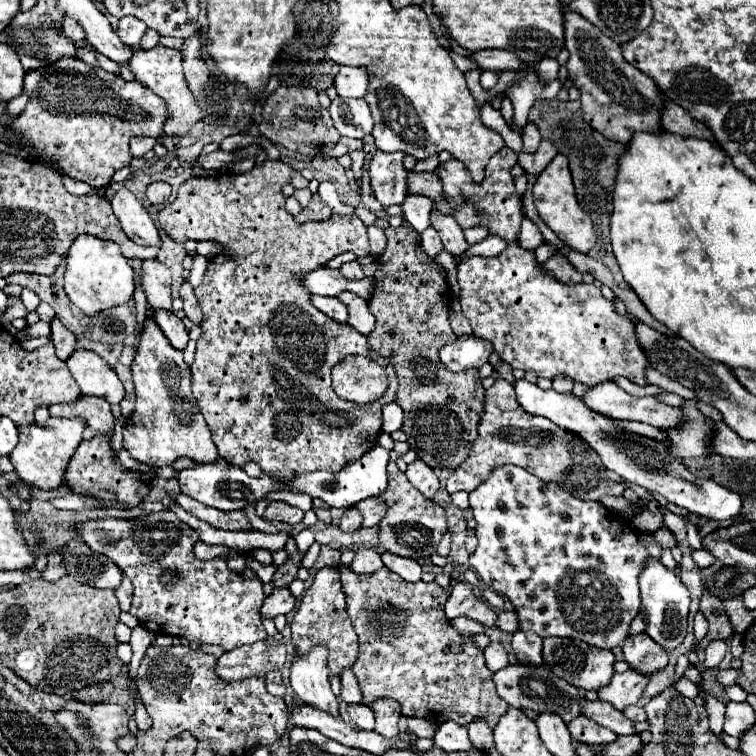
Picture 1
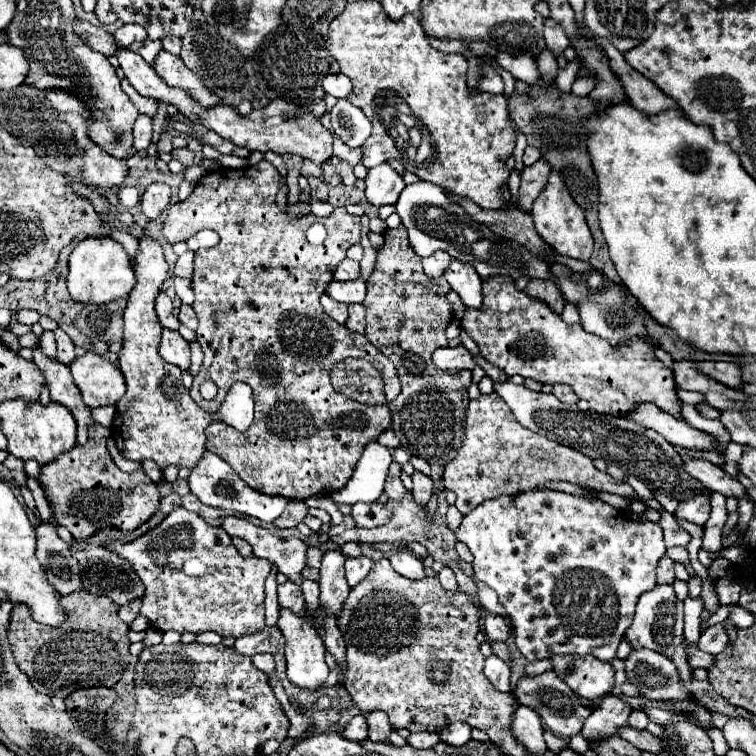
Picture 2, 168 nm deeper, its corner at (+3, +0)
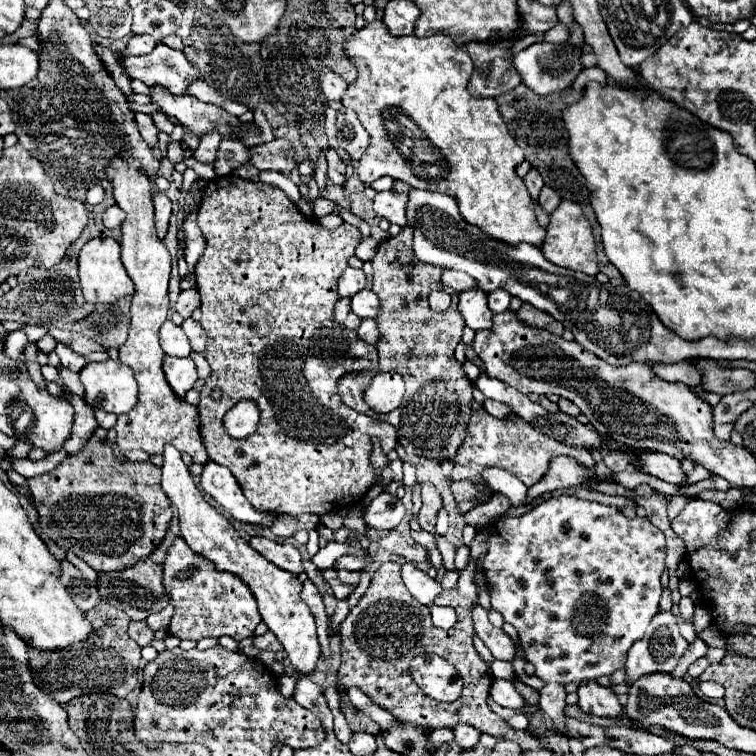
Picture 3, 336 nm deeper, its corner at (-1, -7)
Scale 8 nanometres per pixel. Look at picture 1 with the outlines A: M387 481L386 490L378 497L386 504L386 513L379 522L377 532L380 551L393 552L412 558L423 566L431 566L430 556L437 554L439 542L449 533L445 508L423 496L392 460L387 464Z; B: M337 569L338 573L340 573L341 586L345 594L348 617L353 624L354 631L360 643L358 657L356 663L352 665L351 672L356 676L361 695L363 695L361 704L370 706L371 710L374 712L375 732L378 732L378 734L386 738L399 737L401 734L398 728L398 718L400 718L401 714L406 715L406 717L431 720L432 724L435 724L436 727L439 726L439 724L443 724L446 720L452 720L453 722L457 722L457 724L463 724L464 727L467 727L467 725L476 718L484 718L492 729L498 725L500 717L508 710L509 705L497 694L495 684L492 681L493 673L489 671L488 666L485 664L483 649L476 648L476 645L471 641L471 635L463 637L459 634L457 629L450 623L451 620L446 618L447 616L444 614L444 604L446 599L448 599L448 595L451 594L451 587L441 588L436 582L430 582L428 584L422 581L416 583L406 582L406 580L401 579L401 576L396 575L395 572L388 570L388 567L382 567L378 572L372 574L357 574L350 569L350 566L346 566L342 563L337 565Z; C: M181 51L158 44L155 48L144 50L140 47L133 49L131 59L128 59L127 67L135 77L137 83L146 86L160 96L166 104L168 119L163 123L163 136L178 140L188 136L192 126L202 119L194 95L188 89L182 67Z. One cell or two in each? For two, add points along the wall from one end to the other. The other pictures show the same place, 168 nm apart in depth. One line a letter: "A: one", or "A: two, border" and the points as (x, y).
A: one
B: two, border (370, 706), (379, 696), (388, 696), (399, 704), (401, 713)
C: one

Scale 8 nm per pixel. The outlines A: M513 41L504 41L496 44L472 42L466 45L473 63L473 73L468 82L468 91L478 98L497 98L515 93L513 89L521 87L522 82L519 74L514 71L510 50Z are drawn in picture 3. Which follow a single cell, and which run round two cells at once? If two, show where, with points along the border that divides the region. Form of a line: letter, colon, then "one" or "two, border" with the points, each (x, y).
A: one

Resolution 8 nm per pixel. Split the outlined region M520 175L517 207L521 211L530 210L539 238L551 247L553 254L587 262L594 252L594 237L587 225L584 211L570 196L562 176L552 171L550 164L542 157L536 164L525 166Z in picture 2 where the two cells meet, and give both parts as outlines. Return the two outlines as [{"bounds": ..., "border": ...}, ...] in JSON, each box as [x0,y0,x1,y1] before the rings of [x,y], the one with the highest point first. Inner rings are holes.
[{"bounds":[517,158,551,211],"border":[[[540,158],[536,164],[525,166],[521,175],[521,184],[518,191],[517,207],[521,211],[528,211],[533,202],[539,197],[551,174],[551,166],[544,158]]]},{"bounds":[530,171,594,262],"border":[[[552,171],[543,192],[530,208],[535,230],[544,244],[550,246],[553,254],[568,256],[575,260],[587,262],[594,252],[594,237],[587,225],[584,211],[570,196],[562,176]]]}]

